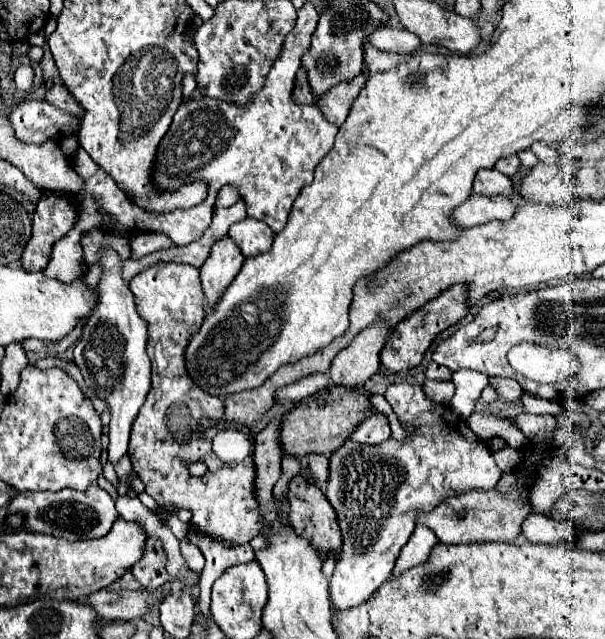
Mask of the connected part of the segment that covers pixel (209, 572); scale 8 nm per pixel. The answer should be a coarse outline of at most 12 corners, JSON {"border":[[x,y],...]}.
{"border":[[202,535],[188,539],[202,549],[200,617],[210,619],[210,591],[228,567],[252,561],[248,543],[222,547]]}

